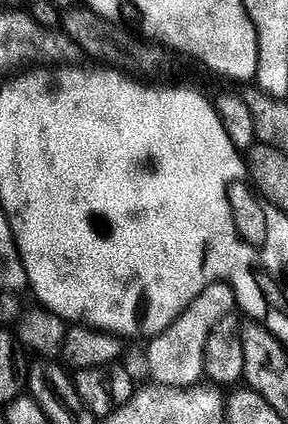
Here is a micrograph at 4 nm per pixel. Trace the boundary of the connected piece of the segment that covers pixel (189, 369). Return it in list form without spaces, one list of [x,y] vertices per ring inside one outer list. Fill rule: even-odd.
[[[227,281],[215,282],[213,284],[216,290],[210,289],[208,286],[205,290],[208,294],[216,294],[216,298],[208,298],[208,294],[202,292],[204,298],[198,296],[188,307],[178,316],[178,320],[174,320],[174,324],[170,328],[166,328],[162,333],[157,334],[155,338],[147,343],[148,350],[152,355],[148,358],[148,370],[152,373],[151,381],[161,386],[171,386],[173,384],[183,384],[185,387],[197,385],[205,377],[204,357],[206,356],[207,342],[196,342],[196,338],[192,338],[192,334],[196,334],[196,330],[192,330],[192,318],[196,318],[196,314],[204,314],[204,306],[212,306],[212,302],[220,302],[220,294],[224,294],[224,302],[220,302],[220,310],[216,310],[216,318],[222,320],[224,317],[230,317],[234,314],[228,306],[237,309],[237,291],[228,294]]]

